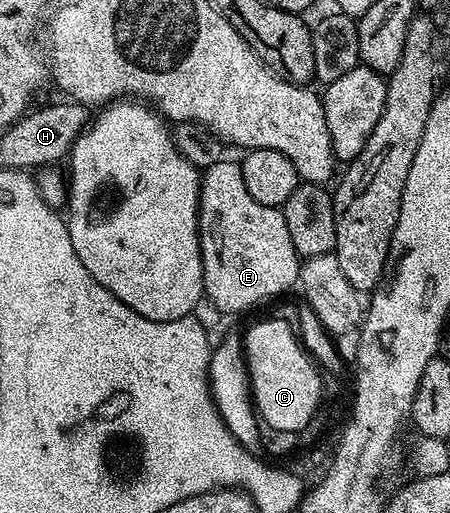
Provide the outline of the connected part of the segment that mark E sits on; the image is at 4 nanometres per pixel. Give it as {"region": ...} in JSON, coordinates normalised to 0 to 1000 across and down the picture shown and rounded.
{"region":[[[493,308],[453,329],[442,441],[456,577],[491,608],[544,608],[604,577],[629,575],[662,552],[673,507],[656,487],[656,472],[647,472],[633,415],[558,386],[524,310]]]}

